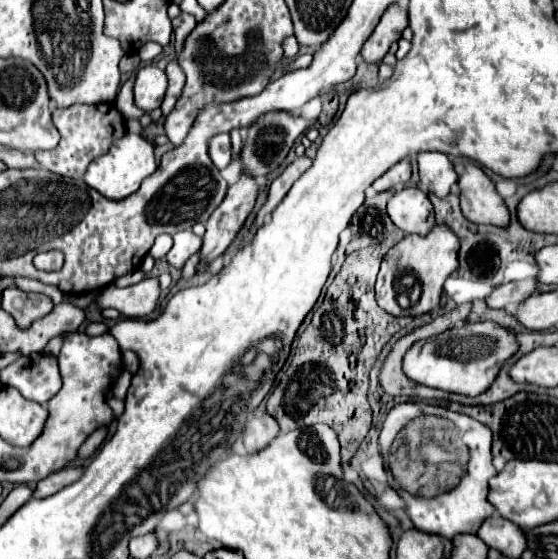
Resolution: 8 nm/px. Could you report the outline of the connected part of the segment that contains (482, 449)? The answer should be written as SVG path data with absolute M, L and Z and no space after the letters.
M461 413L453 415L453 423L461 427L463 431L463 443L467 443L469 451L471 451L471 459L469 459L469 467L467 467L467 475L461 479L461 483L435 497L435 499L419 499L413 495L401 495L405 501L405 511L409 515L409 519L413 521L415 529L425 531L425 533L435 533L435 535L445 535L447 539L451 539L457 533L477 533L479 525L483 519L487 519L495 507L487 501L487 491L489 485L487 481L497 475L497 469L491 463L491 429L479 425L479 421L473 421Z

